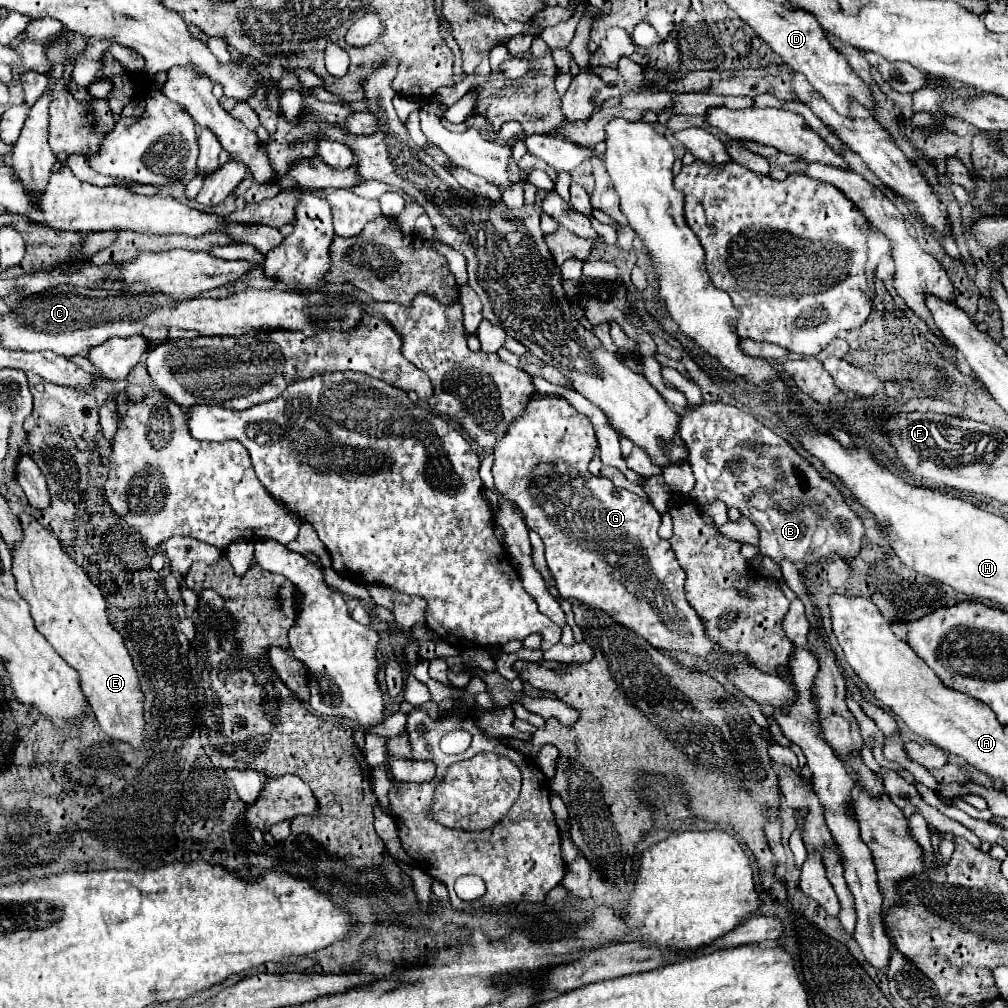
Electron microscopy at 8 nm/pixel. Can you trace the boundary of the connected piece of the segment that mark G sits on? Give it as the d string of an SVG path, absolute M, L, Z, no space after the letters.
M562 396L534 398L526 406L526 414L516 418L504 438L494 446L494 486L496 490L516 502L522 510L524 522L534 530L546 548L546 562L556 580L556 590L562 598L576 598L578 602L606 612L616 624L630 628L634 634L648 640L658 650L684 650L704 658L708 652L718 652L730 660L726 678L732 680L746 696L758 704L772 704L784 708L798 696L780 676L770 676L756 670L744 656L722 652L722 648L706 638L698 614L684 598L686 574L680 568L668 540L658 536L660 514L656 508L638 498L634 492L616 488L610 480L590 474L588 464L594 458L598 444L590 420L576 412L576 408Z

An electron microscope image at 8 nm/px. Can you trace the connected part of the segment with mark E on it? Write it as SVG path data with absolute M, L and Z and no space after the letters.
M20 514L24 530L22 544L14 548L12 574L16 588L30 604L30 614L38 632L78 674L82 690L90 700L96 720L112 740L126 742L132 748L142 748L146 740L144 692L138 684L138 672L122 636L110 626L106 602L86 572L62 550L52 532L38 524L30 514Z

